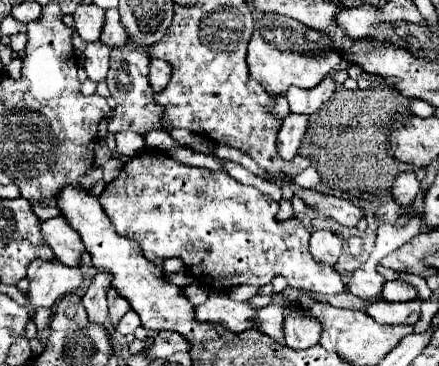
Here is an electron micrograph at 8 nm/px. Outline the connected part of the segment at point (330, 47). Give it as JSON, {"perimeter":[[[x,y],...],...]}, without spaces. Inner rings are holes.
{"perimeter":[[[258,16],[254,24],[248,44],[248,70],[250,78],[260,82],[270,94],[284,94],[290,86],[314,88],[344,60],[326,32],[304,26],[298,20],[286,16]]]}

